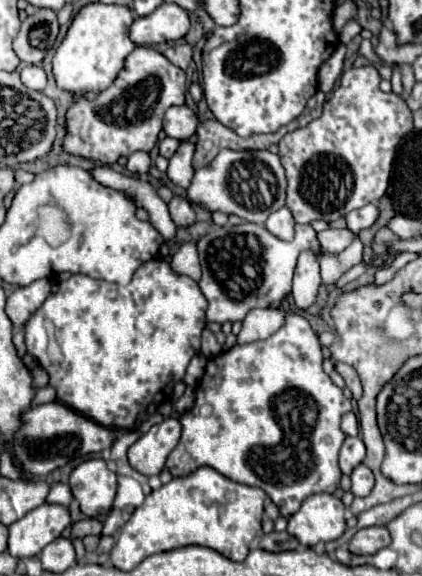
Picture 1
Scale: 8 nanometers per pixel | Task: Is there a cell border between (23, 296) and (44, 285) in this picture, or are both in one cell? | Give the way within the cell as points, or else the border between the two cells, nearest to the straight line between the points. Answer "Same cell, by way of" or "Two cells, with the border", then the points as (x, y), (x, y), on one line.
Same cell, by way of (27, 306)

